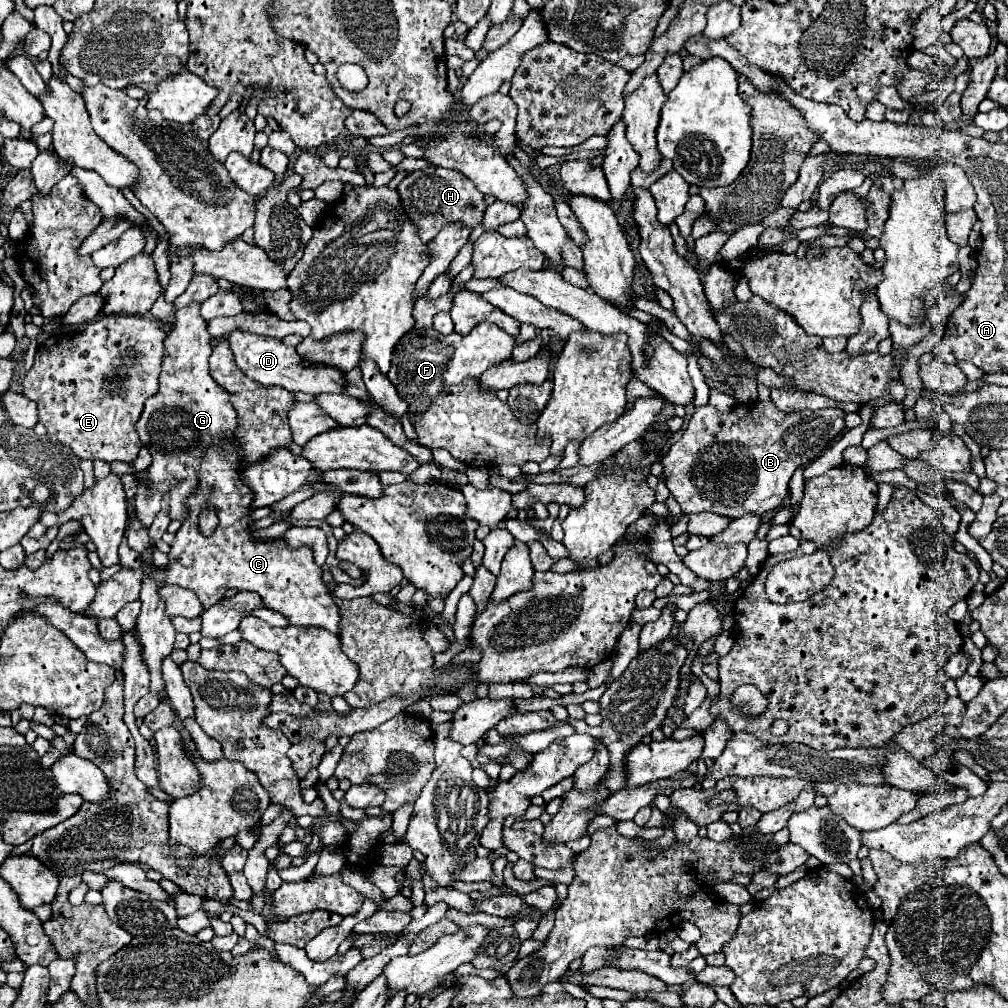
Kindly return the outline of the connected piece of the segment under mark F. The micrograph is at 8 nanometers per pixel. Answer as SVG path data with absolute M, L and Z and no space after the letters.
M492 322L476 324L466 336L460 336L456 332L444 336L434 328L414 326L398 340L392 354L388 378L396 386L398 394L410 404L410 408L426 408L432 402L432 396L436 396L442 386L460 384L466 376L478 378L490 366L500 364L504 358L512 356L514 342L514 336L508 336Z

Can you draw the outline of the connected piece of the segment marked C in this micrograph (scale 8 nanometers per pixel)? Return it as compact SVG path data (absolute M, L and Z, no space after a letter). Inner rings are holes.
M224 336L214 344L212 356L208 358L208 362L210 362L210 376L216 380L218 386L222 386L230 394L232 406L238 414L238 426L236 426L236 432L234 432L234 442L224 438L222 444L210 446L206 450L206 454L202 458L202 464L200 464L200 472L198 472L198 476L200 476L198 478L198 488L192 496L188 496L188 500L184 504L186 510L188 510L188 516L182 522L182 528L176 532L176 538L172 542L170 568L168 570L154 570L152 576L160 584L176 584L176 586L194 590L204 608L210 608L212 604L220 602L230 588L232 590L256 592L262 598L264 608L282 614L290 624L294 624L294 626L320 626L320 628L326 628L326 630L338 634L340 612L336 610L336 604L334 604L326 584L322 582L322 570L314 564L312 548L308 548L308 546L290 548L284 542L284 538L256 540L256 536L252 532L252 524L256 520L250 516L252 494L254 492L242 482L242 470L244 468L268 458L274 450L288 448L292 444L292 434L290 434L290 426L288 426L288 410L292 408L292 404L296 400L290 392L284 392L284 388L264 388L264 386L256 384L254 380L248 380L248 376L244 376L240 372L240 368L236 366L232 350L228 346L228 340ZM210 486L212 486L212 492L214 492L212 494L212 504L216 504L216 510L220 510L220 526L216 528L216 532L210 538L204 538L196 530L196 516L200 514L200 504L204 504L204 500L208 500L208 488Z

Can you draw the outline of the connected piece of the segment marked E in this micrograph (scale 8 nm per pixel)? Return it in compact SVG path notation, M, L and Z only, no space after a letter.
M100 316L70 334L46 338L36 352L34 368L26 374L22 394L38 404L40 422L52 436L68 444L80 458L126 462L134 466L142 448L136 422L146 398L158 392L158 376L164 358L166 330L156 318L148 316Z

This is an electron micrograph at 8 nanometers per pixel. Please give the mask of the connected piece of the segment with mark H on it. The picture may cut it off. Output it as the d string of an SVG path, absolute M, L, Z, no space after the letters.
M436 166L414 170L400 182L398 192L402 196L406 214L414 224L420 226L420 238L424 240L424 244L428 244L440 232L440 228L452 222L464 222L468 228L476 228L484 218L484 194L480 194L480 190L476 190L474 184L456 170Z

